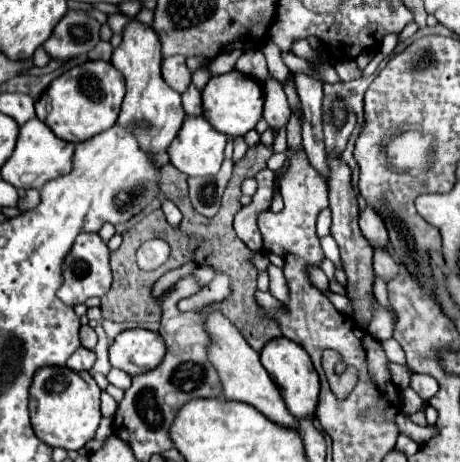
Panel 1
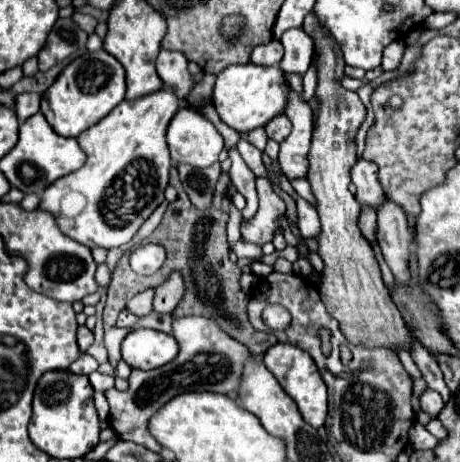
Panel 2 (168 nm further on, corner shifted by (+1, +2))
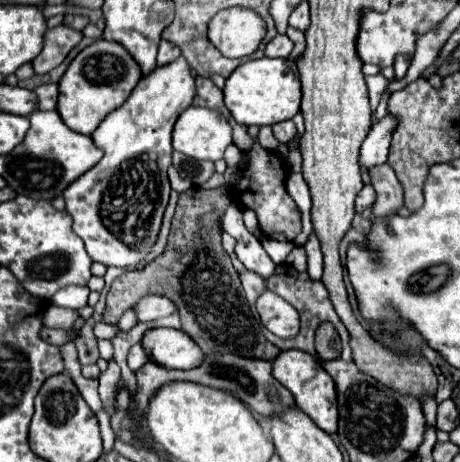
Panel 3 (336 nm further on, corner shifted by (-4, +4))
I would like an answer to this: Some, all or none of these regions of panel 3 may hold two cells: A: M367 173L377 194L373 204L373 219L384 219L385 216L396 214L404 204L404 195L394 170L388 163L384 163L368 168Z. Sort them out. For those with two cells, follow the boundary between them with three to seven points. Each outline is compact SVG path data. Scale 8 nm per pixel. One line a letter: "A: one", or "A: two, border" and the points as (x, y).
A: one

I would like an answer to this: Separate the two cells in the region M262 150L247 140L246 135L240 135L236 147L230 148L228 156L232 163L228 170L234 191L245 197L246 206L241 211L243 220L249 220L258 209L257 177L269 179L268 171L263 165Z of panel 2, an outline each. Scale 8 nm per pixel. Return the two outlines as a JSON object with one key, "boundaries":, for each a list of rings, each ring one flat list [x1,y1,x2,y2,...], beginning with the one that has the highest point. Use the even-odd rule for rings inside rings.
{"boundaries":[[[240,135,240,140,236,144,236,150,241,153,243,160,246,162,247,167,254,172,257,177,264,177,269,179,268,171,263,165,262,150,258,150,256,146,247,140,246,135]],[[236,147,230,148,228,156,232,163,228,172,234,191,242,194,246,200,246,206,241,211,241,214,243,214,242,219,249,220,258,209,257,176,247,167,246,162,243,160,241,153,236,150]]]}

